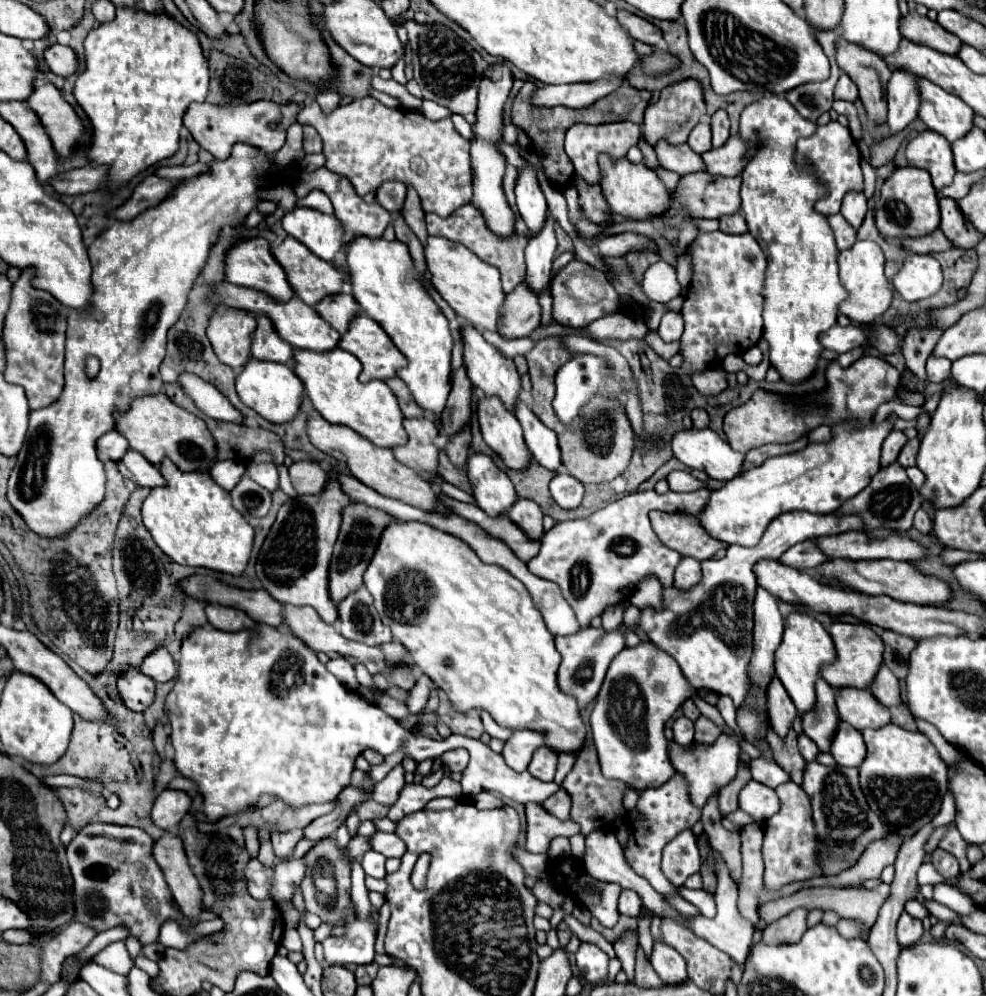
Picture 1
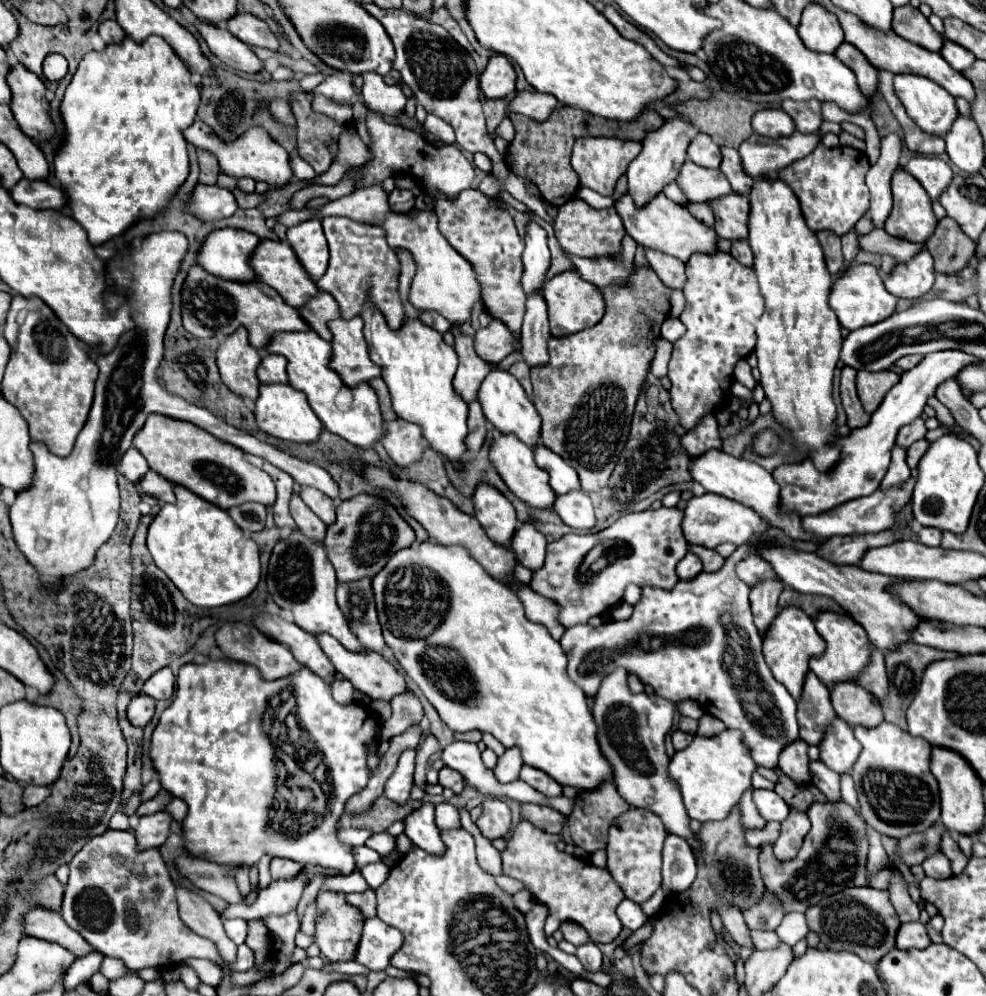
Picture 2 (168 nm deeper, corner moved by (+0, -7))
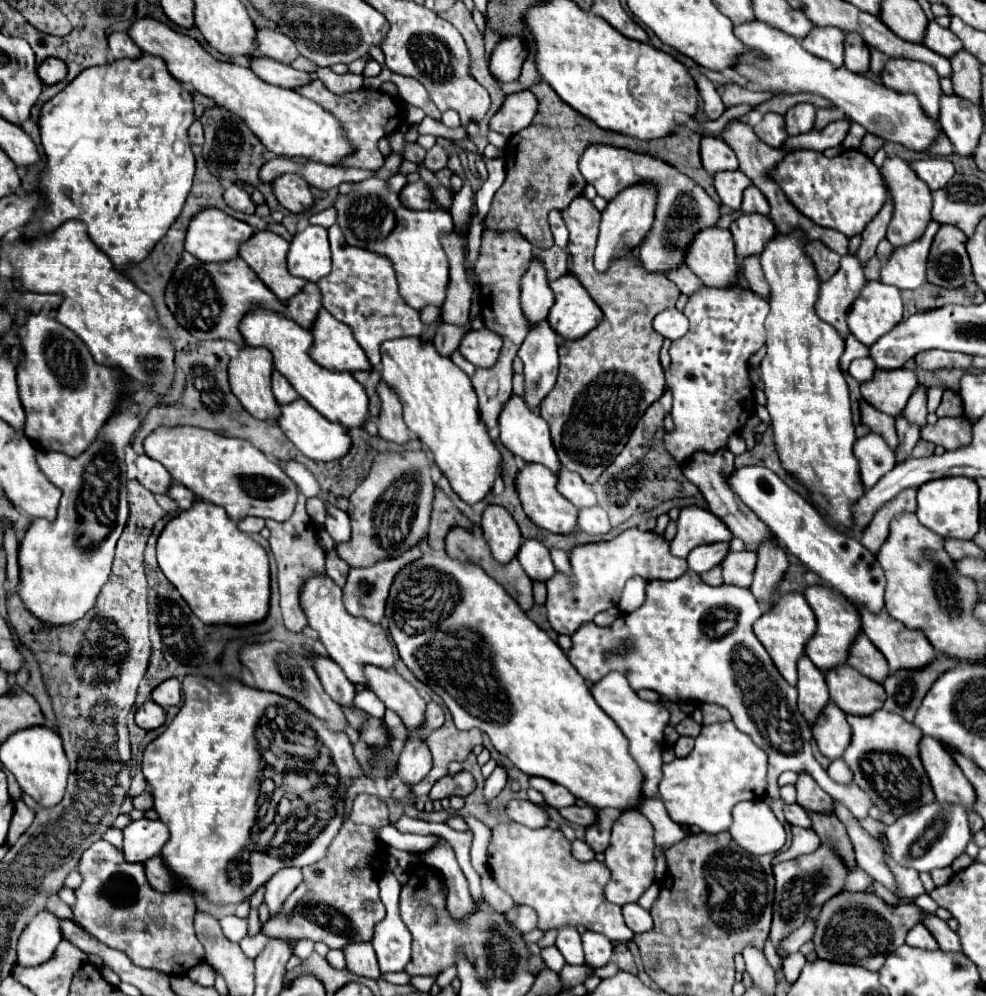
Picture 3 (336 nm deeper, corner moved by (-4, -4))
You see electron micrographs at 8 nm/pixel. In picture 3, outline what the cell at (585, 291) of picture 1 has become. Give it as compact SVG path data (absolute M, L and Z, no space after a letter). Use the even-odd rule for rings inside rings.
M573 273L553 281L551 289L555 293L555 303L547 321L563 339L583 337L601 323L601 307L589 297L587 289Z

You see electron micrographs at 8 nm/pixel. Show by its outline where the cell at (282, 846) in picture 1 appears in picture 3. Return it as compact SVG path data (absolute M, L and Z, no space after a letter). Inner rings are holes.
M285 867L279 869L269 881L267 881L267 891L265 891L265 903L269 905L269 911L275 913L283 901L293 893L293 889L303 881L301 869L299 867Z

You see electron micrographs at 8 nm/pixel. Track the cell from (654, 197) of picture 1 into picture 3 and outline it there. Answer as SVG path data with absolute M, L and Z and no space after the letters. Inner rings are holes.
M717 225L701 229L685 251L685 265L705 283L715 287L735 285L739 263L729 229Z

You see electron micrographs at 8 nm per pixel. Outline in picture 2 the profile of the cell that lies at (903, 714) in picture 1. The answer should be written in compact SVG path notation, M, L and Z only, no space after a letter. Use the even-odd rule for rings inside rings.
M909 642L909 644L903 644L897 652L889 652L885 654L885 662L887 662L887 676L891 680L891 688L887 692L887 696L881 700L881 708L883 708L883 714L885 714L885 720L891 722L891 724L897 724L901 728L907 728L907 722L905 722L905 712L921 684L921 676L923 676L923 670L935 662L935 660L945 660L945 658L957 658L957 656L963 656L959 652L943 652L943 650L933 650L929 646L921 646L921 644L915 644L915 642Z

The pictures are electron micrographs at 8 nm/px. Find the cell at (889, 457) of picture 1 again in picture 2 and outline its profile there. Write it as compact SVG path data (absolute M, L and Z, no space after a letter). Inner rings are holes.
M917 418L915 422L911 422L911 424L907 424L907 426L903 426L903 428L899 430L899 434L897 434L897 444L901 444L903 448L909 448L913 442L925 438L925 434L927 434L925 422L923 422L921 418Z

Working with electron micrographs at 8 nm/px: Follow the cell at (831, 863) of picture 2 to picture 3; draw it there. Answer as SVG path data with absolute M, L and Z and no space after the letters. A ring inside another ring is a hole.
M825 841L825 845L819 845L819 849L809 855L801 855L799 859L785 863L775 863L773 875L775 875L775 901L773 901L773 925L769 937L777 947L777 943L785 935L803 925L805 919L799 917L807 917L815 905L823 905L827 899L831 899L843 889L849 871L845 869L845 865L841 865L841 861L837 861L833 845Z

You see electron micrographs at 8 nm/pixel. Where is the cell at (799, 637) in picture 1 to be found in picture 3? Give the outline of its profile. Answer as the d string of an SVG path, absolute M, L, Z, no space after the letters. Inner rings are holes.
M789 593L789 595L781 597L753 625L757 639L763 643L763 647L771 655L775 667L785 677L785 681L789 681L789 685L793 685L793 687L797 685L797 661L805 655L805 645L815 635L815 631L817 631L815 627L817 627L815 613L811 613L811 607L801 593Z

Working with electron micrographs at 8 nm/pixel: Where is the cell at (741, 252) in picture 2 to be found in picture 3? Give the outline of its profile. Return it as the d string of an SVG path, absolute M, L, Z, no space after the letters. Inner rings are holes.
M753 255L753 257L745 257L743 259L743 273L745 273L745 279L747 279L747 285L751 291L763 295L763 297L769 297L769 285L763 277L763 271L761 271L761 265L759 265L759 257Z

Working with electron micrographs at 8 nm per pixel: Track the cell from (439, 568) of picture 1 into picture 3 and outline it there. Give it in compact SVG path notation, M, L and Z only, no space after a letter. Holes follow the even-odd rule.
M427 553L421 559L411 561L393 579L393 585L391 585L391 591L387 597L385 617L387 617L389 633L395 641L395 647L399 651L401 661L409 667L409 671L419 681L423 681L433 693L437 693L443 699L443 703L451 711L451 717L453 717L457 729L465 729L465 731L473 729L473 727L481 729L483 733L489 735L493 747L501 755L505 755L515 767L519 767L523 773L533 775L533 777L551 779L551 781L567 787L575 797L583 799L587 805L591 805L595 809L605 809L605 807L631 809L637 805L637 801L641 799L641 781L643 779L641 779L641 771L639 771L635 759L629 753L625 735L617 729L617 725L611 721L611 717L607 717L603 713L603 709L599 709L599 705L595 703L585 679L573 667L573 663L567 659L563 649L535 621L531 621L527 617L527 613L517 605L517 601L513 601L513 597L509 597L505 593L505 589L501 589L501 585L497 585L497 581L493 581L479 565L469 565L469 561L453 561L451 557L439 557L433 553Z

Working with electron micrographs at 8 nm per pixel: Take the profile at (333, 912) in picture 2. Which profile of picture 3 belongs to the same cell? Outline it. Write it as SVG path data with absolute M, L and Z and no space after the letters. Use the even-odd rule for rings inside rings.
M371 943L345 945L343 953L345 953L347 969L351 973L363 975L363 977L371 977L371 979L379 979L381 977L381 971L379 971L379 965L377 965L377 957L373 955Z

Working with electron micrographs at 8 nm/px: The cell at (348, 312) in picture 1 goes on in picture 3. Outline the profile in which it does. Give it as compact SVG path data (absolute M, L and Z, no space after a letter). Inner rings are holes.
M307 283L303 287L301 293L297 293L295 297L289 299L287 303L287 311L289 311L289 317L293 321L297 321L303 329L311 329L319 311L323 309L321 305L321 291L317 289L315 283Z

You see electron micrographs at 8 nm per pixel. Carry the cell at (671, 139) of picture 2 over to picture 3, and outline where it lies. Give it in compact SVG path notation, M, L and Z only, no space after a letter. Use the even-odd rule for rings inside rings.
M639 181L637 185L629 185L623 189L603 211L599 241L595 249L595 267L597 271L605 271L609 267L609 261L613 257L623 257L627 249L633 249L643 241L643 237L649 233L653 225L653 213L657 203L657 187L653 187L649 181Z

